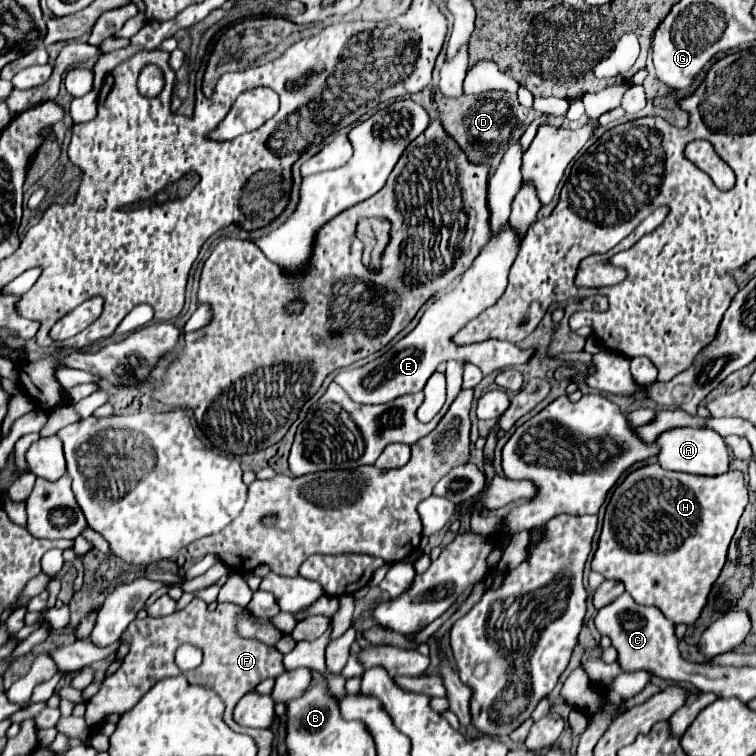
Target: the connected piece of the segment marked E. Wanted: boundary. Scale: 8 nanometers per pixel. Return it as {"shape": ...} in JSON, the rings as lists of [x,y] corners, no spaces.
{"shape":[[[511,226],[503,228],[479,252],[479,256],[473,260],[469,270],[461,276],[461,282],[457,284],[457,288],[433,298],[433,302],[427,306],[425,314],[421,316],[421,320],[413,332],[409,332],[389,352],[375,358],[373,362],[361,366],[361,368],[355,368],[355,370],[339,372],[335,376],[335,382],[349,394],[351,400],[355,400],[359,404],[383,404],[383,402],[391,402],[403,394],[415,394],[415,392],[423,390],[425,382],[435,372],[439,362],[447,362],[451,358],[473,362],[475,366],[481,368],[483,376],[487,376],[495,370],[509,368],[509,366],[525,364],[535,354],[533,348],[523,350],[511,342],[501,342],[501,340],[485,340],[485,342],[469,344],[469,346],[455,346],[451,342],[451,336],[457,330],[461,330],[463,324],[473,320],[477,314],[481,314],[485,308],[493,306],[501,298],[501,294],[505,292],[505,286],[507,286],[509,268],[517,258],[519,246],[521,246],[521,236]]]}

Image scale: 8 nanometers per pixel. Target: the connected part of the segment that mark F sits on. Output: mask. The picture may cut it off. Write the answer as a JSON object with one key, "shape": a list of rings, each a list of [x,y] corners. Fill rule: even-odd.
{"shape":[[[193,598],[187,608],[171,616],[165,616],[165,618],[147,616],[145,620],[139,620],[139,618],[133,620],[121,638],[121,642],[131,644],[129,654],[123,658],[121,668],[103,682],[101,690],[87,704],[85,722],[89,732],[97,730],[97,726],[101,726],[109,714],[123,714],[131,710],[143,698],[143,694],[147,694],[147,690],[155,686],[155,682],[163,678],[179,676],[181,672],[175,666],[173,656],[177,646],[181,644],[193,644],[203,650],[203,664],[185,674],[187,682],[199,684],[217,692],[219,698],[225,702],[227,714],[231,714],[235,704],[247,692],[255,690],[255,686],[261,680],[277,678],[279,674],[283,674],[285,668],[283,668],[281,652],[265,646],[259,640],[243,640],[237,636],[235,620],[241,610],[243,608],[237,604],[219,604],[213,612],[209,612],[203,600]]]}

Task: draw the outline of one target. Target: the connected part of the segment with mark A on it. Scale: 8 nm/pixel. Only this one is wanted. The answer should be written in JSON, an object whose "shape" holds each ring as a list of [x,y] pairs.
{"shape":[[[673,428],[673,430],[663,432],[657,438],[657,444],[661,446],[657,460],[665,470],[697,474],[697,476],[719,476],[719,474],[729,470],[727,446],[725,446],[723,438],[713,430],[707,430],[707,428]]]}

